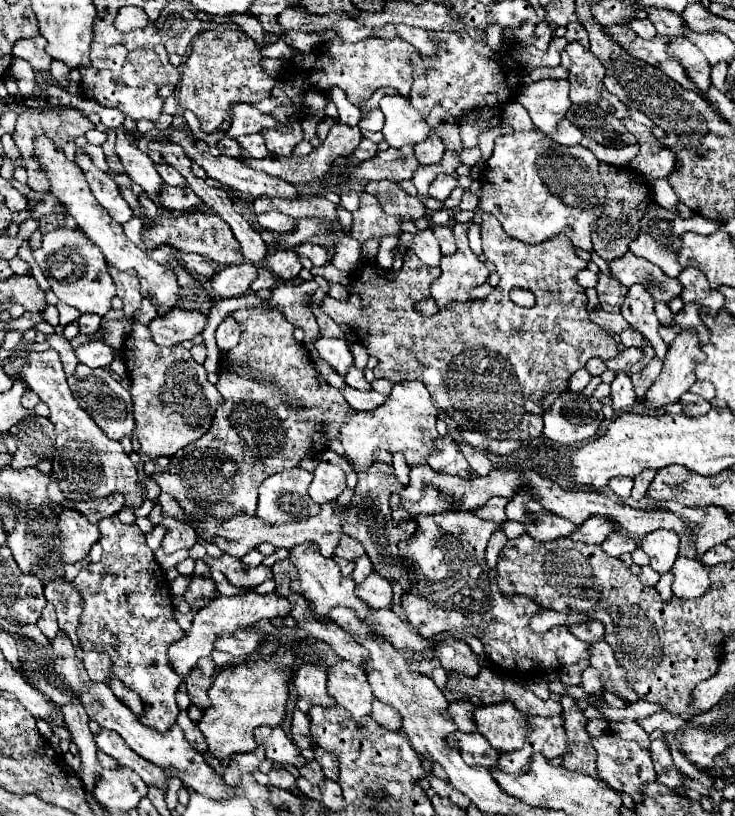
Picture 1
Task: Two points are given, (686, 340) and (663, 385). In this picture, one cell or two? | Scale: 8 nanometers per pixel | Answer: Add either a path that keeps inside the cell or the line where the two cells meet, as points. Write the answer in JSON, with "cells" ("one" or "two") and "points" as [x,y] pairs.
{"cells":"one","points":[[676,368]]}

